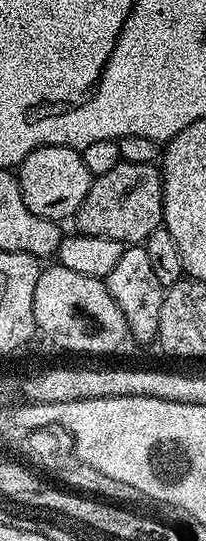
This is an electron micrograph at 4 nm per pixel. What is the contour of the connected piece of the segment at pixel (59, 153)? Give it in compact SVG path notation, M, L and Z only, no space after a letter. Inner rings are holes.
M45 146L30 152L17 165L17 179L21 198L25 198L25 206L29 206L33 214L56 222L64 222L63 220L70 221L81 206L81 202L85 202L85 194L89 194L93 177L85 166L82 155L76 149Z

